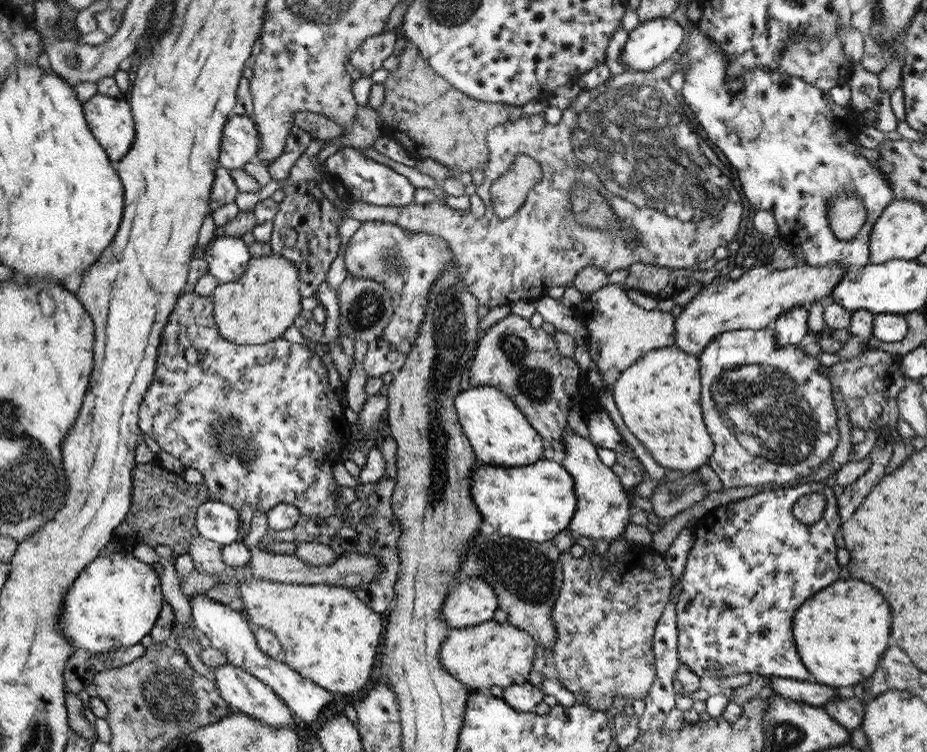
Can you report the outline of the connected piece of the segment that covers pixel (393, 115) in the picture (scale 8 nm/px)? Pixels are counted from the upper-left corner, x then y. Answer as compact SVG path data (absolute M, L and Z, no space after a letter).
M410 43L406 44L397 57L400 63L396 69L389 71L388 77L383 82L384 101L377 111L382 118L385 134L400 143L413 159L432 158L440 164L447 165L448 168L453 168L457 174L460 172L471 173L474 170L484 171L490 160L487 145L489 131L501 123L520 120L520 117L524 115L522 106L487 103L466 96L438 76L427 60L421 56L419 48Z

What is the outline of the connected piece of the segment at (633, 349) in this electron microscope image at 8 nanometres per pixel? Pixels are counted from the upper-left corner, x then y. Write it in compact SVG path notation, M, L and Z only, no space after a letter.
M609 284L592 295L585 296L583 302L579 305L586 311L585 327L590 334L588 350L591 364L592 367L598 367L598 370L601 372L604 388L612 386L622 371L634 364L639 358L642 358L647 352L675 344L674 335L677 317L672 316L670 313L662 312L658 308L651 311L645 310L628 298L627 291L624 285Z

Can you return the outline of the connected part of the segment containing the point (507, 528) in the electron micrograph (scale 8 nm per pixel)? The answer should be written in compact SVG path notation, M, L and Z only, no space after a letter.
M542 458L524 467L480 466L472 472L472 498L478 504L482 518L492 524L495 532L501 536L512 537L532 542L552 541L562 530L569 529L578 497L574 491L574 478L554 459Z

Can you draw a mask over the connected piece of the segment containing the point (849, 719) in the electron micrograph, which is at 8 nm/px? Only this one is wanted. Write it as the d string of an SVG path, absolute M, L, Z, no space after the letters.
M849 692L839 697L838 700L832 700L832 702L824 704L823 708L850 734L862 726L864 702L857 700Z

